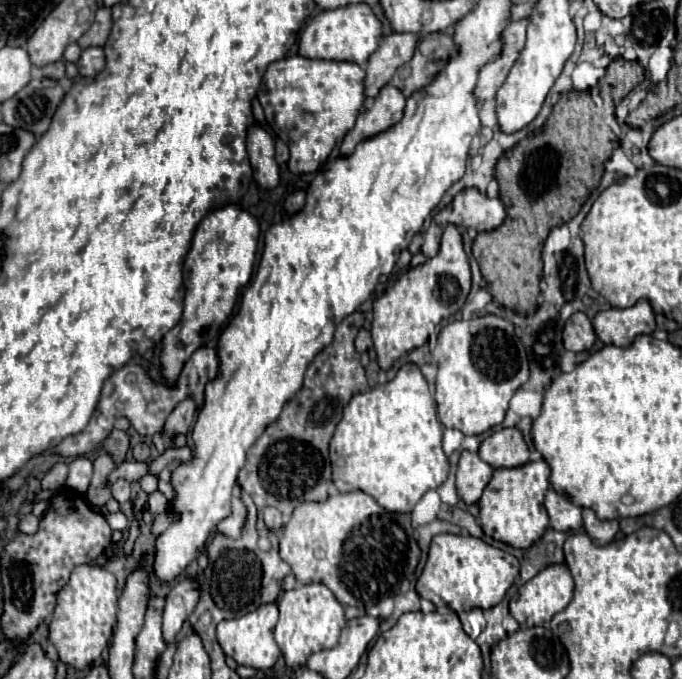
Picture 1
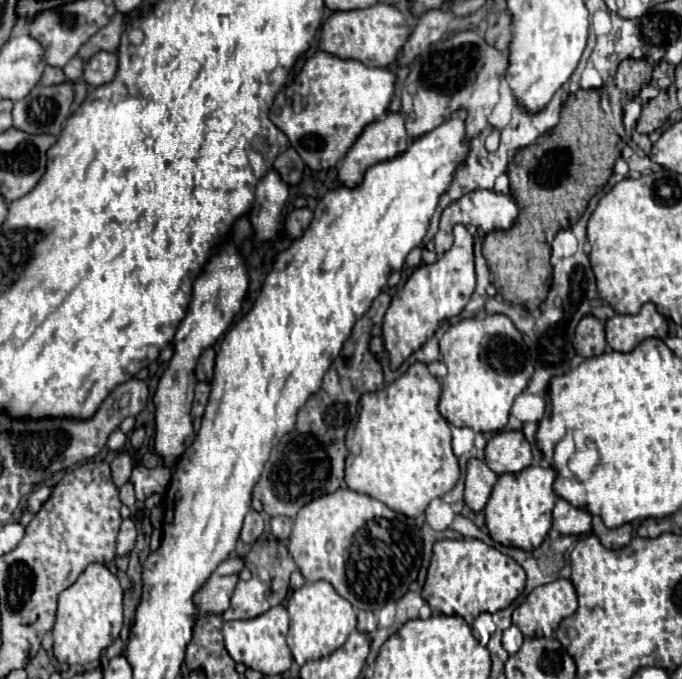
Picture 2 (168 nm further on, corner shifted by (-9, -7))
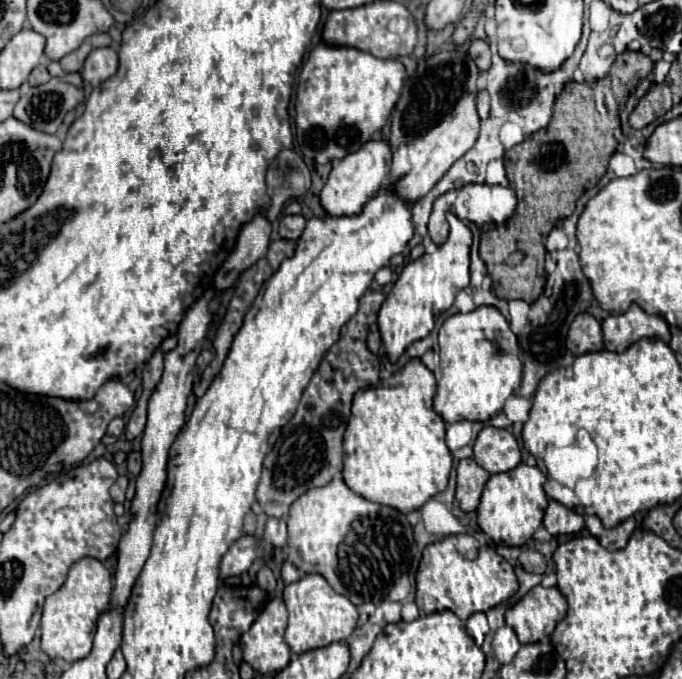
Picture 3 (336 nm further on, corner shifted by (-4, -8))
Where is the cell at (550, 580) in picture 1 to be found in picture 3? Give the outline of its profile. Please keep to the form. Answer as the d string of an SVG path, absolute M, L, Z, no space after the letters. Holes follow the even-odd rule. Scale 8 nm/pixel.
M536 585L506 611L506 625L516 631L520 643L534 643L550 637L566 611L568 603L558 587Z

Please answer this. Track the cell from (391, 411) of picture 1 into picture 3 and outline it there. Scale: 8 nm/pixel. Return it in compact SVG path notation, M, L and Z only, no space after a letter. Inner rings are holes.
M410 359L392 377L382 379L376 387L358 391L352 403L352 417L348 419L344 433L344 483L368 501L394 507L408 515L420 509L430 497L444 491L452 471L452 455L444 441L446 423L432 409L432 399L436 393L434 373L422 365L420 359Z

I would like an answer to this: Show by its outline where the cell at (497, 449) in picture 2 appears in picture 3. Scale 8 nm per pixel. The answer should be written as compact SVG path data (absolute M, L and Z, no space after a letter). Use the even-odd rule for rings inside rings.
M488 425L478 433L474 443L474 459L488 473L504 473L514 469L522 455L516 437L508 429Z

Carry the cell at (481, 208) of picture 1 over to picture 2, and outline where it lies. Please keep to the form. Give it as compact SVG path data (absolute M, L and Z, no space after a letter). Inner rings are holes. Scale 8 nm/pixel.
M475 190L475 192L469 192L467 196L461 196L459 200L455 200L455 204L449 204L443 214L441 214L441 220L439 220L439 232L435 234L435 252L437 256L441 256L443 252L447 252L451 248L451 234L453 234L453 226L455 224L473 224L477 228L483 228L485 232L491 232L491 230L507 230L511 228L511 224L515 222L517 218L517 204L515 200L509 196L509 194L497 194L493 190Z

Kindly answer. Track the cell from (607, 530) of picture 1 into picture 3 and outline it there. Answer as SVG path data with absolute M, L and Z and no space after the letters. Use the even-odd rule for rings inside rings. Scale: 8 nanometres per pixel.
M590 515L586 517L586 529L600 541L602 547L614 551L614 549L622 549L628 543L630 533L634 531L634 519L626 519L624 523L620 523L614 529L606 529L598 517Z

